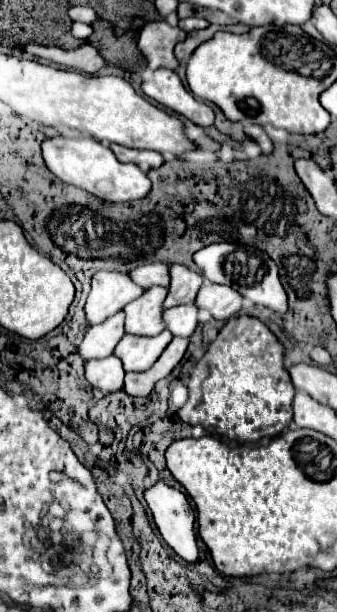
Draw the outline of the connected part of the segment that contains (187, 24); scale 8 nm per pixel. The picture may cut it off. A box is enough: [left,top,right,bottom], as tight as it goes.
[179,17,209,31]

